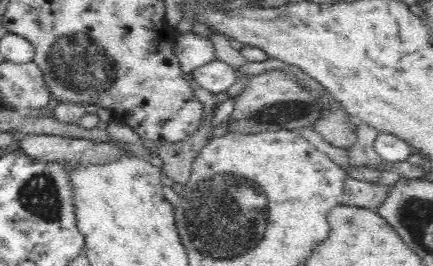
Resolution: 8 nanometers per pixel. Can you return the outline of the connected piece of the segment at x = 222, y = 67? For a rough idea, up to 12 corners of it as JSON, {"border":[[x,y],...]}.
{"border":[[218,59],[199,66],[192,75],[214,95],[238,79],[235,70]]}

